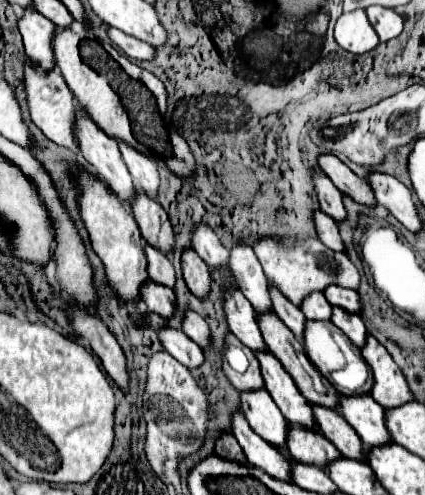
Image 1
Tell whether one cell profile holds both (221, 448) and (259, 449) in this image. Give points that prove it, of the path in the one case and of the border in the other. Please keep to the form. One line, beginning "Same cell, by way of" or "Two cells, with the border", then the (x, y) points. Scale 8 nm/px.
Two cells, with the border (232, 433), (241, 445), (250, 465)

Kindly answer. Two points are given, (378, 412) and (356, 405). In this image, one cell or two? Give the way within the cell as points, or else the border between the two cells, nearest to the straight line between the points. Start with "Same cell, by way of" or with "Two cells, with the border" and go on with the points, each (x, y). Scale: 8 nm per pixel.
Same cell, by way of (367, 404)

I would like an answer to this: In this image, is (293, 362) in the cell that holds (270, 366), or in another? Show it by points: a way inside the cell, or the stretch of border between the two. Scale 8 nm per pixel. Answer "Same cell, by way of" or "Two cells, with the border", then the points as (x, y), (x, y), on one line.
Two cells, with the border (270, 352), (285, 367), (285, 370), (291, 375), (301, 394), (312, 405)

